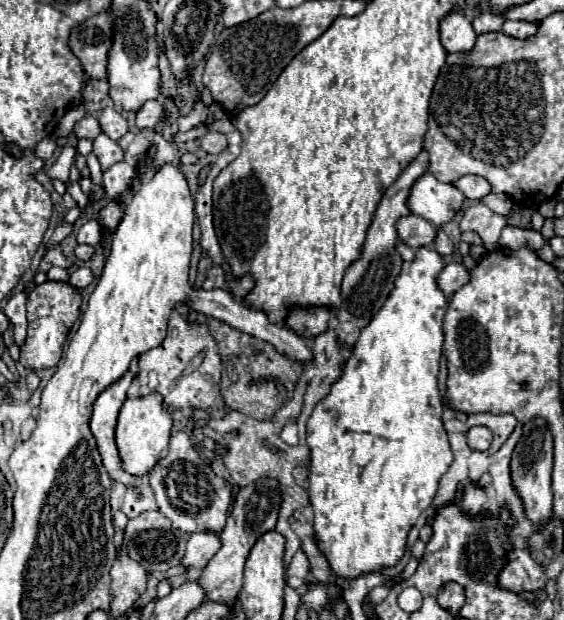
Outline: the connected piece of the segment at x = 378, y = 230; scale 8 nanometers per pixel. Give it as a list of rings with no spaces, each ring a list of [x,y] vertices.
[[[422,149],[420,155],[400,173],[400,177],[394,181],[394,185],[390,185],[376,209],[376,215],[372,219],[372,225],[368,229],[366,235],[366,243],[364,243],[364,251],[362,257],[358,261],[354,261],[342,281],[342,307],[338,309],[338,327],[336,333],[340,337],[342,345],[352,347],[356,337],[360,335],[360,329],[364,329],[364,325],[368,325],[368,321],[372,319],[372,315],[376,313],[376,309],[380,309],[380,305],[384,303],[384,299],[388,297],[388,293],[392,291],[394,279],[400,273],[400,265],[402,265],[402,257],[396,253],[394,245],[398,241],[396,235],[396,221],[404,215],[410,213],[406,201],[410,195],[412,185],[416,183],[418,177],[422,177],[428,169],[428,151]]]

